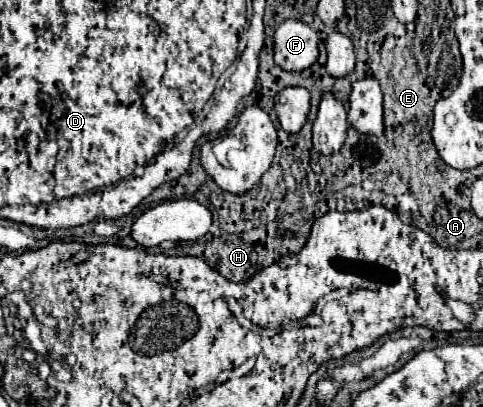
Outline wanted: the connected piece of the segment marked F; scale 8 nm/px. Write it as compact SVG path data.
M287 19L275 31L275 63L285 71L309 69L319 57L319 35L305 23Z

